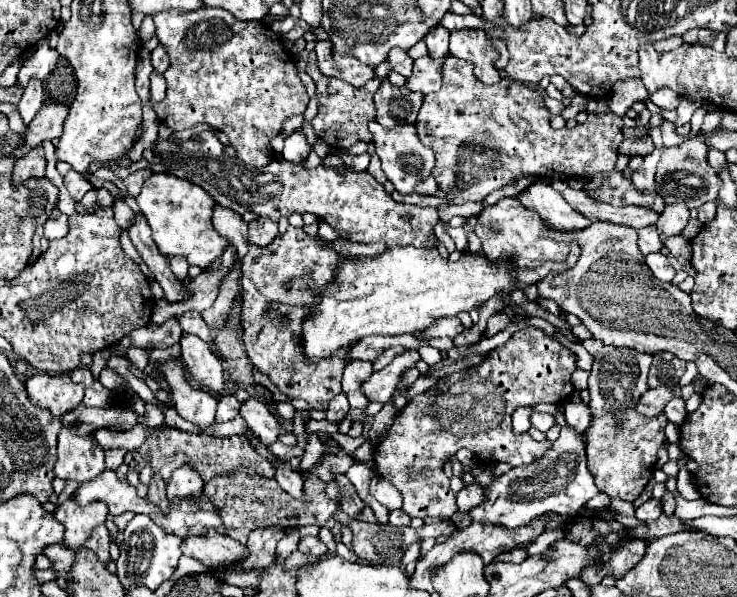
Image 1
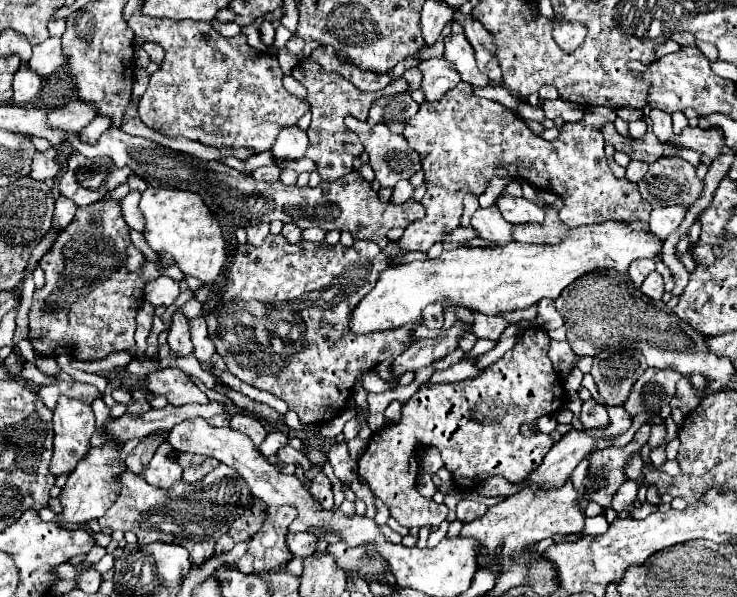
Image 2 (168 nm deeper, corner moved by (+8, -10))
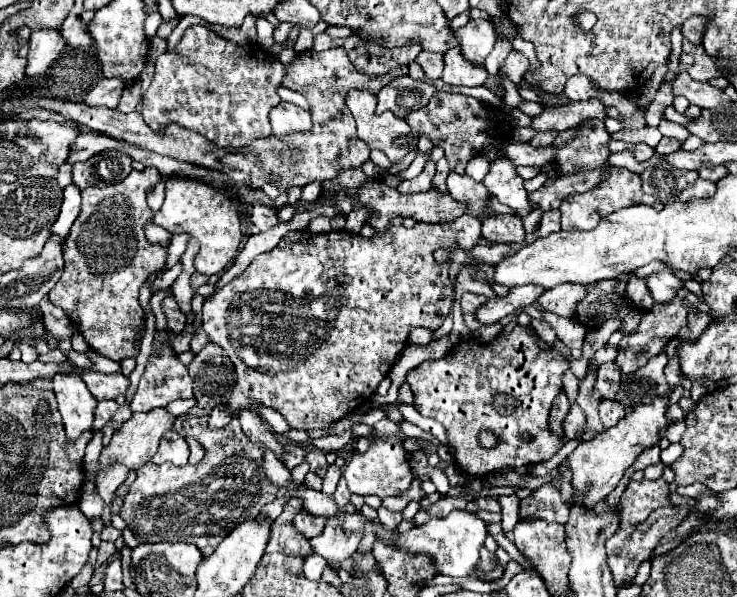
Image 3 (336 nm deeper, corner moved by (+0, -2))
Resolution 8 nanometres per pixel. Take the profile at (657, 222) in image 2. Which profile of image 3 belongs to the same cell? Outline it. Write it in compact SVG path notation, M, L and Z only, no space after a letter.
M697 180L693 186L687 186L679 196L677 200L679 202L691 202L691 200L699 200L699 198L709 198L715 190L715 184L713 182L707 182L707 180Z

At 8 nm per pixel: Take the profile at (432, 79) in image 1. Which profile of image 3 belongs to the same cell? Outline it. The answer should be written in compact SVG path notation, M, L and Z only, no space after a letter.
M451 48L443 54L445 70L441 80L451 86L483 86L487 80L487 70L479 66L469 66L465 58L461 58L459 48Z

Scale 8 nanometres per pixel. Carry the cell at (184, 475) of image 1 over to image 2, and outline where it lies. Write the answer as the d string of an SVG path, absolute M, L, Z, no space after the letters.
M163 442L151 462L143 468L141 476L159 488L171 488L177 480L181 480L181 466L177 462L177 452L169 442Z

